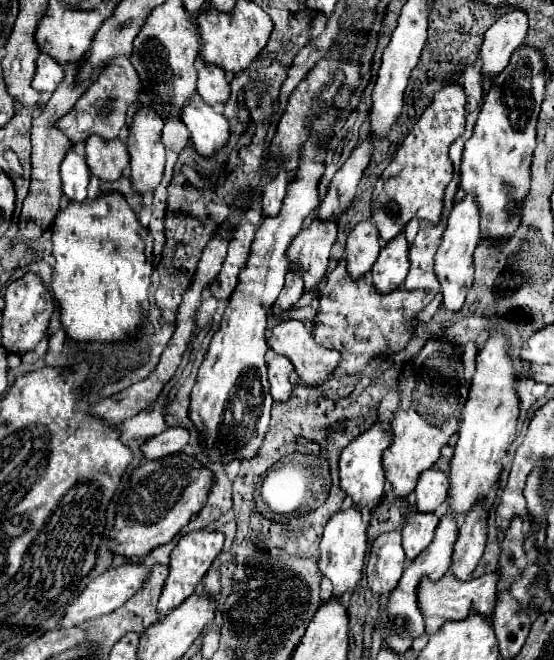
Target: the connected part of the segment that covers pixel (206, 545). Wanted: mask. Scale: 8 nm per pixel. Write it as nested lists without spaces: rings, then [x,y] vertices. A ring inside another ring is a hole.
[[[198,530],[198,532],[192,532],[192,534],[186,534],[178,546],[174,548],[172,552],[172,558],[170,558],[170,576],[166,580],[166,586],[162,590],[162,596],[158,600],[158,614],[160,618],[164,618],[170,610],[174,610],[176,606],[180,606],[196,588],[196,584],[204,578],[204,574],[208,572],[212,560],[220,554],[222,550],[222,544],[224,544],[224,534],[220,532],[208,532],[208,530]]]

